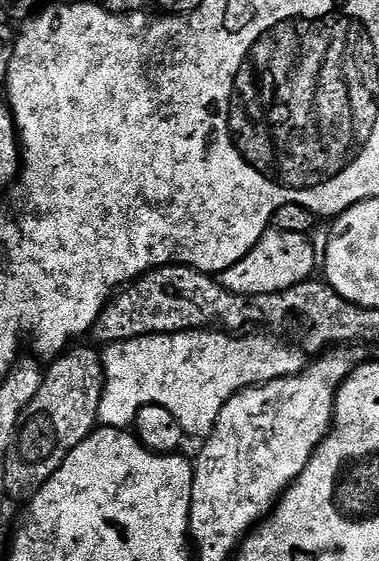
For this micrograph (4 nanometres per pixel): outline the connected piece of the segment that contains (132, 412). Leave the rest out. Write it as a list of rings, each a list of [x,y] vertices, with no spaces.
[[[209,328],[177,334],[147,334],[111,343],[102,354],[104,391],[99,421],[106,426],[128,428],[135,423],[142,408],[161,406],[174,412],[185,435],[203,439],[218,420],[223,406],[236,393],[248,386],[292,377],[308,366],[309,355],[279,337],[267,338],[260,333],[264,332],[237,336]]]

